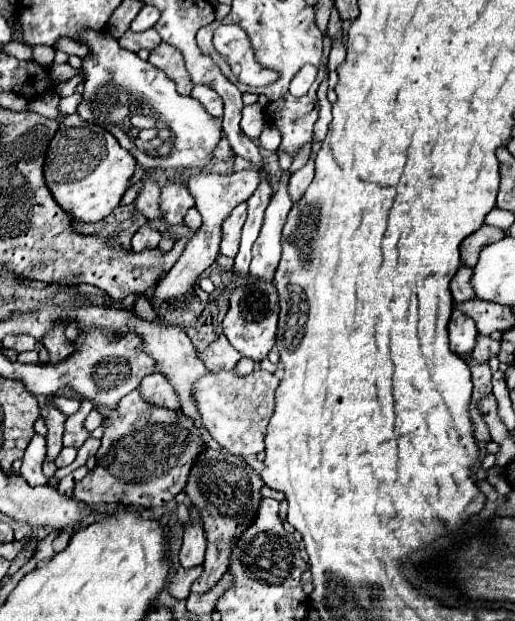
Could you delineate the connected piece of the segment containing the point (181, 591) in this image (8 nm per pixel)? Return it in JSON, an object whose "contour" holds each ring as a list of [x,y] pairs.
{"contour":[[[179,567],[173,573],[173,577],[169,579],[169,585],[167,585],[169,595],[175,597],[175,599],[187,599],[191,583],[201,575],[201,571],[203,571],[203,567],[195,567],[195,569],[183,569],[183,567]]]}

